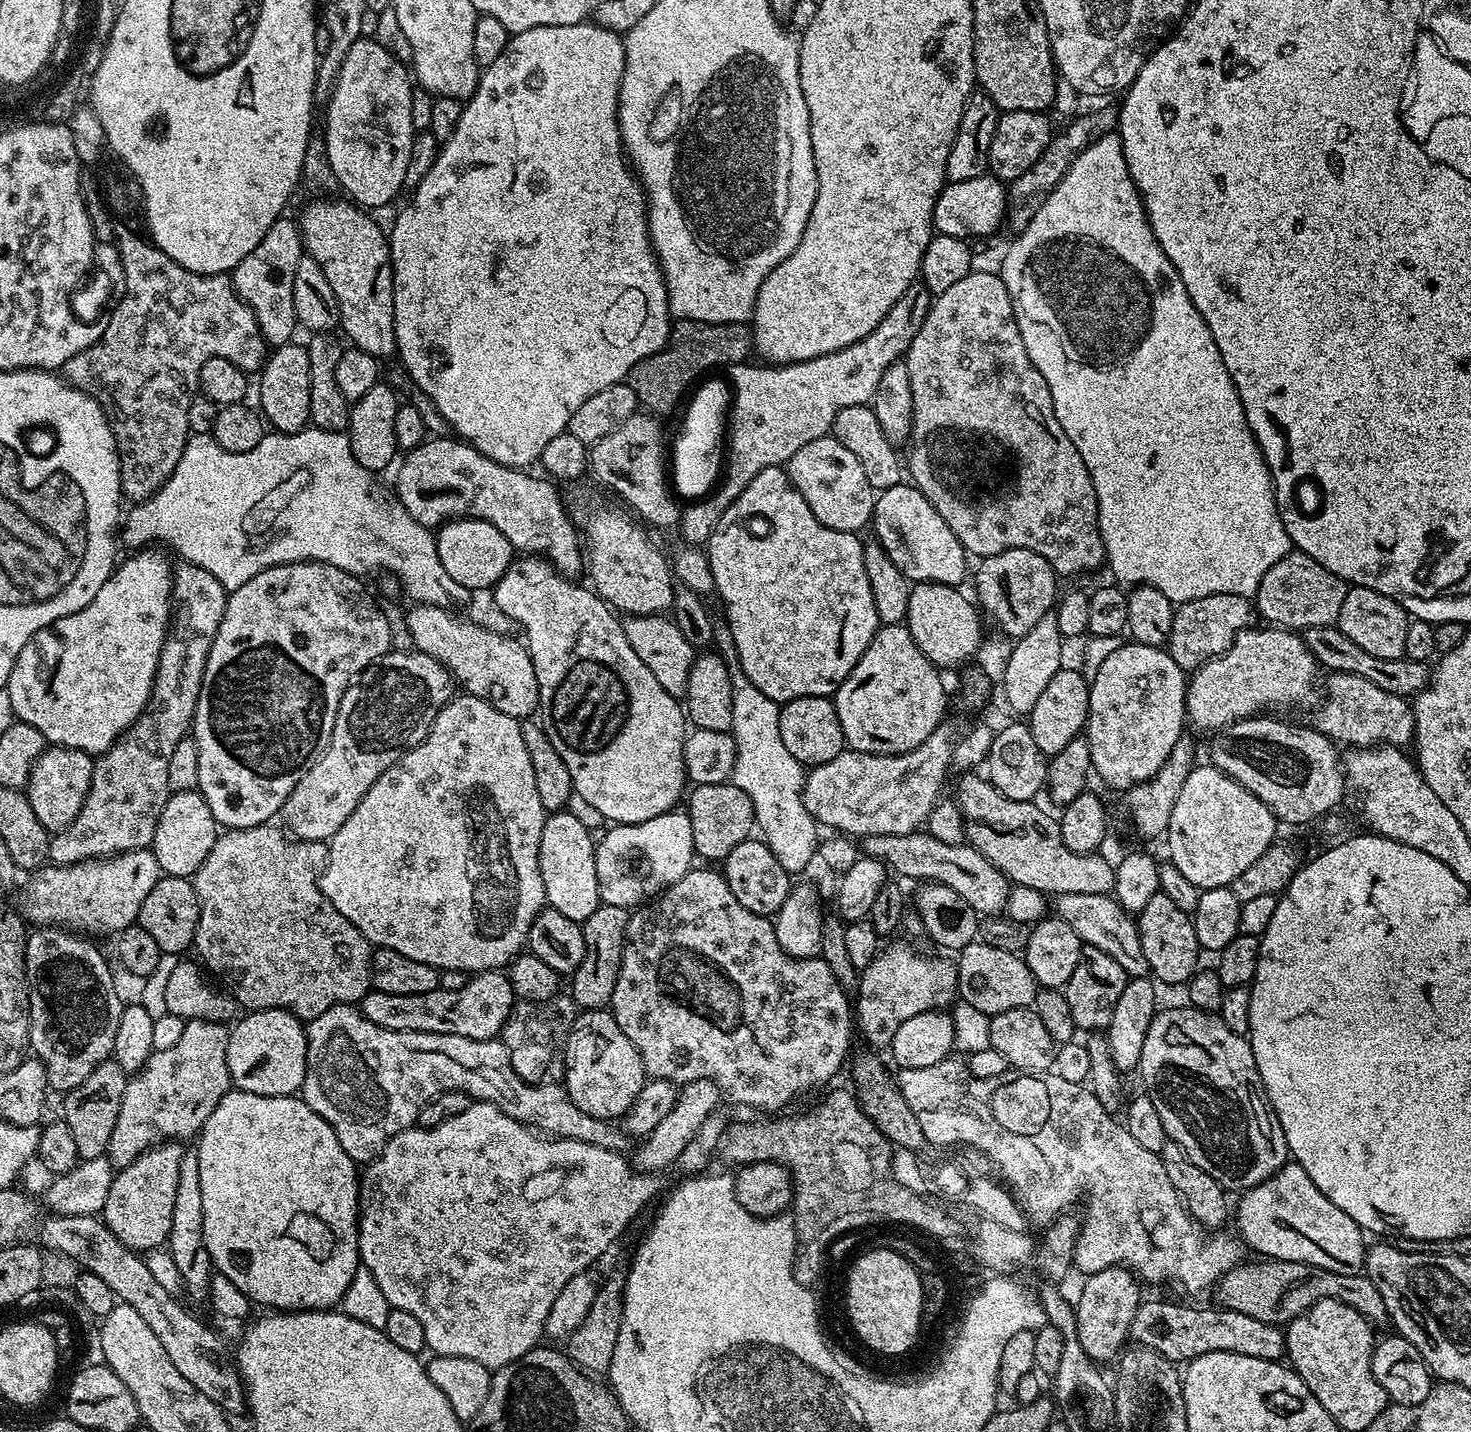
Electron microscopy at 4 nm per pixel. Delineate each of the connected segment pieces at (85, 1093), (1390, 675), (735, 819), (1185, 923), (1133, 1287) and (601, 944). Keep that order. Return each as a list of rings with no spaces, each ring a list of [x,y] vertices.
[[[109,1058],[102,1061],[90,1074],[86,1074],[86,1082],[74,1086],[63,1097],[62,1118],[66,1126],[70,1126],[70,1134],[74,1138],[80,1160],[93,1160],[107,1153],[110,1134],[114,1134],[114,1122],[118,1122],[118,1106],[122,1106],[127,1085],[126,1074],[115,1060]]]
[[[1335,626],[1307,628],[1302,632],[1302,635],[1304,644],[1310,650],[1312,657],[1316,659],[1317,665],[1321,669],[1328,668],[1329,673],[1358,674],[1358,678],[1366,678],[1368,681],[1374,682],[1374,686],[1379,686],[1381,690],[1405,698],[1415,697],[1416,693],[1430,683],[1430,668],[1427,663],[1414,662],[1409,660],[1407,656],[1402,658],[1374,658],[1374,654],[1366,654],[1366,650],[1362,650],[1362,646],[1350,642],[1350,638],[1346,638],[1346,634],[1342,634],[1340,629]]]
[[[731,782],[695,785],[687,793],[686,804],[687,800],[686,811],[694,834],[694,852],[697,857],[705,856],[708,860],[723,862],[730,850],[749,839],[757,827],[750,798]]]
[[[1159,891],[1154,898],[1150,898],[1150,902],[1146,902],[1146,906],[1142,906],[1135,923],[1149,973],[1161,985],[1187,985],[1188,979],[1198,971],[1196,959],[1202,956],[1200,943],[1194,934],[1191,915],[1180,910],[1166,893]]]
[[[1123,1266],[1098,1270],[1091,1273],[1085,1280],[1088,1281],[1081,1286],[1080,1297],[1075,1297],[1074,1300],[1078,1342],[1092,1360],[1115,1361],[1129,1339],[1134,1314],[1142,1302],[1141,1281]]]
[[[601,904],[598,910],[594,910],[594,914],[590,914],[590,918],[584,920],[582,927],[586,938],[586,954],[578,970],[570,976],[570,995],[577,1009],[604,1010],[611,1005],[614,986],[618,982],[618,970],[622,966],[629,915],[629,909],[622,906]]]

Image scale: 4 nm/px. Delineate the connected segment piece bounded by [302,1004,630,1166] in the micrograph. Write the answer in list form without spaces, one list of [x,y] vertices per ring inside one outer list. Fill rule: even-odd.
[[[335,1004],[334,1006],[330,1006],[326,1010],[326,1014],[318,1014],[318,1018],[307,1021],[306,1031],[308,1033],[308,1049],[306,1050],[306,1076],[302,1089],[302,1099],[310,1106],[310,1110],[318,1113],[331,1126],[334,1134],[338,1134],[338,1142],[342,1142],[342,1150],[346,1150],[346,1154],[350,1154],[350,1158],[355,1160],[357,1165],[367,1166],[371,1160],[375,1160],[376,1155],[388,1145],[388,1140],[394,1138],[400,1132],[404,1132],[407,1128],[413,1127],[416,1124],[416,1119],[422,1110],[422,1106],[426,1106],[426,1102],[430,1102],[435,1096],[443,1092],[464,1092],[467,1096],[472,1097],[473,1101],[487,1102],[498,1106],[506,1114],[510,1114],[510,1118],[527,1124],[529,1128],[535,1130],[537,1133],[547,1134],[552,1138],[586,1142],[590,1146],[602,1146],[602,1150],[610,1150],[611,1152],[621,1154],[629,1151],[628,1143],[630,1143],[630,1137],[623,1127],[617,1126],[611,1120],[594,1118],[594,1114],[586,1114],[586,1110],[578,1110],[578,1106],[574,1106],[574,1102],[564,1088],[563,1083],[545,1082],[542,1084],[527,1084],[522,1078],[518,1078],[518,1074],[510,1062],[510,1054],[508,1053],[508,1048],[504,1045],[503,1039],[471,1040],[470,1038],[462,1038],[454,1034],[386,1030],[382,1026],[374,1026],[374,1022],[370,1022],[370,1018],[366,1018],[360,1013],[359,1007],[356,1004]]]

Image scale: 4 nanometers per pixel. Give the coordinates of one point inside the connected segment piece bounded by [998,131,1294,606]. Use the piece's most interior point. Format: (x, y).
(1185, 502)

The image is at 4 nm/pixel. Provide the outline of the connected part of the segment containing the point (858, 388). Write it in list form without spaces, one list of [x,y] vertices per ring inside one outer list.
[[[914,282],[906,290],[906,294],[902,294],[902,298],[898,298],[898,302],[890,306],[890,314],[886,314],[886,318],[882,318],[882,322],[878,322],[878,326],[874,326],[874,330],[870,330],[866,338],[842,350],[779,366],[765,366],[760,362],[731,365],[726,374],[734,393],[730,409],[730,435],[726,440],[726,467],[718,487],[711,495],[707,498],[693,499],[687,505],[689,508],[685,507],[681,511],[678,532],[684,535],[683,543],[688,546],[707,545],[724,511],[735,502],[738,494],[742,494],[742,490],[746,490],[746,486],[750,486],[754,477],[762,474],[762,470],[767,468],[787,465],[788,460],[794,458],[794,454],[798,454],[802,446],[806,446],[806,442],[814,442],[829,435],[838,410],[846,410],[846,406],[868,404],[874,390],[878,390],[878,381],[882,379],[886,366],[907,357],[918,330],[922,330],[922,322],[926,322],[926,314],[932,309],[933,299],[933,293],[929,292],[923,283]]]

